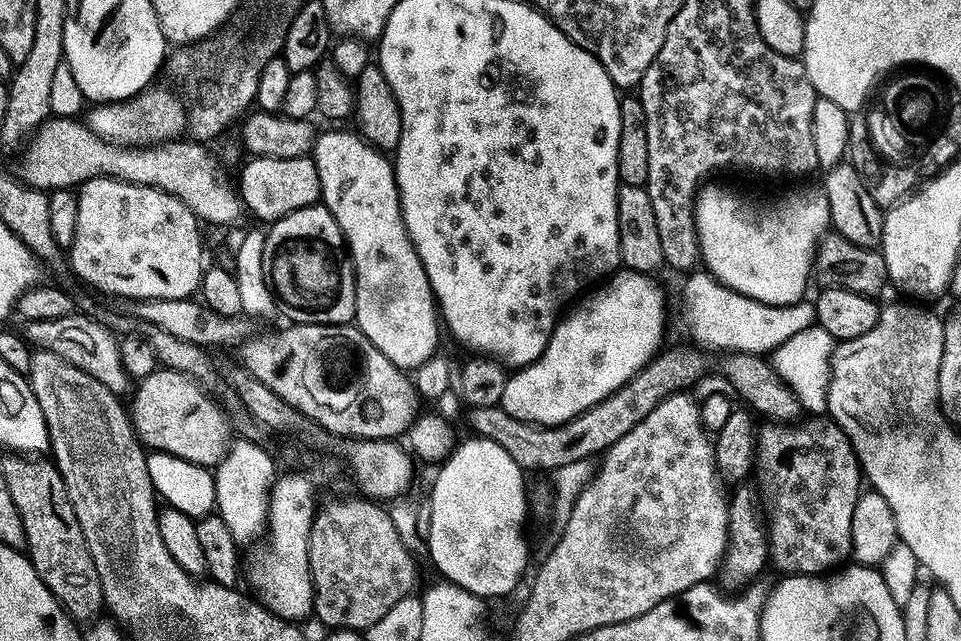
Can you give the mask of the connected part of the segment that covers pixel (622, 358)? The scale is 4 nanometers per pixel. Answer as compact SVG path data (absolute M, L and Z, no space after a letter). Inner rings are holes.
M620 270L592 290L597 292L589 291L575 305L577 308L572 313L569 311L557 323L544 353L533 364L509 375L506 390L502 390L499 407L503 408L506 414L531 424L564 424L624 387L662 348L660 343L664 340L668 308L664 305L663 290L652 280L655 279L651 275L642 272Z

